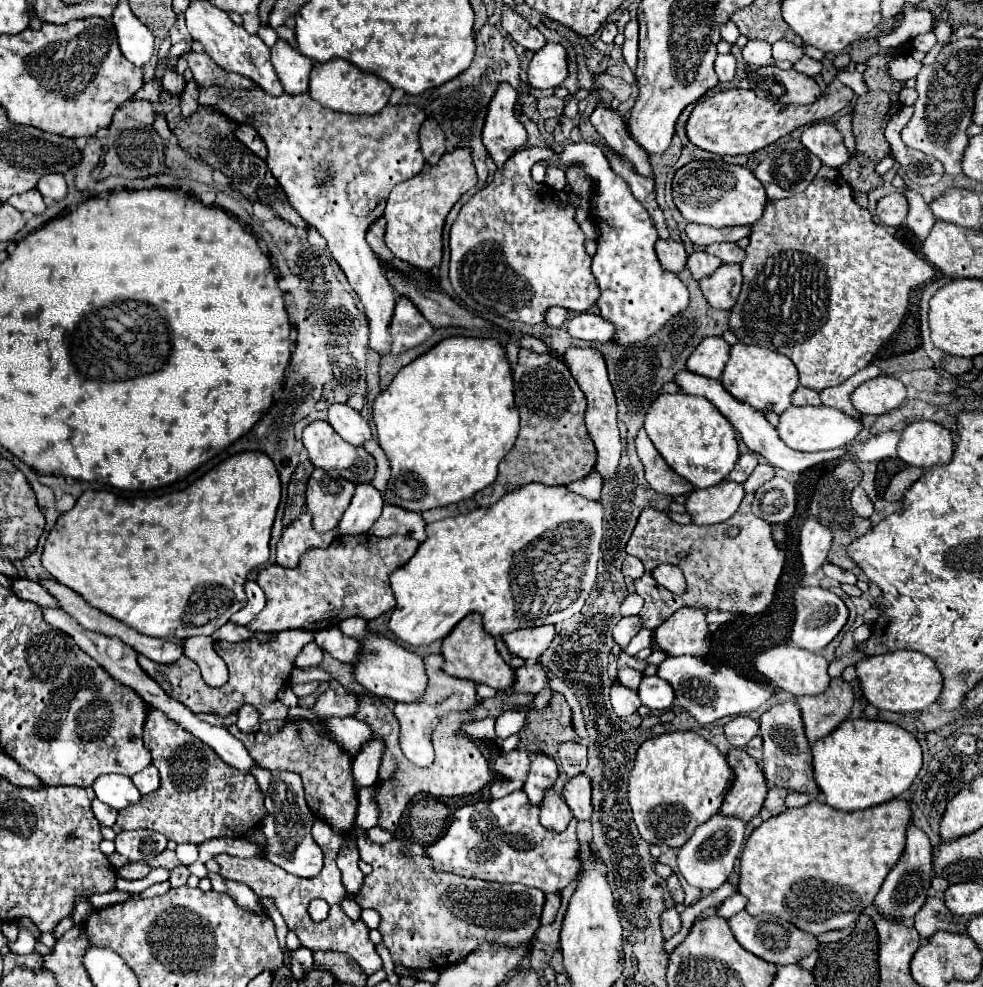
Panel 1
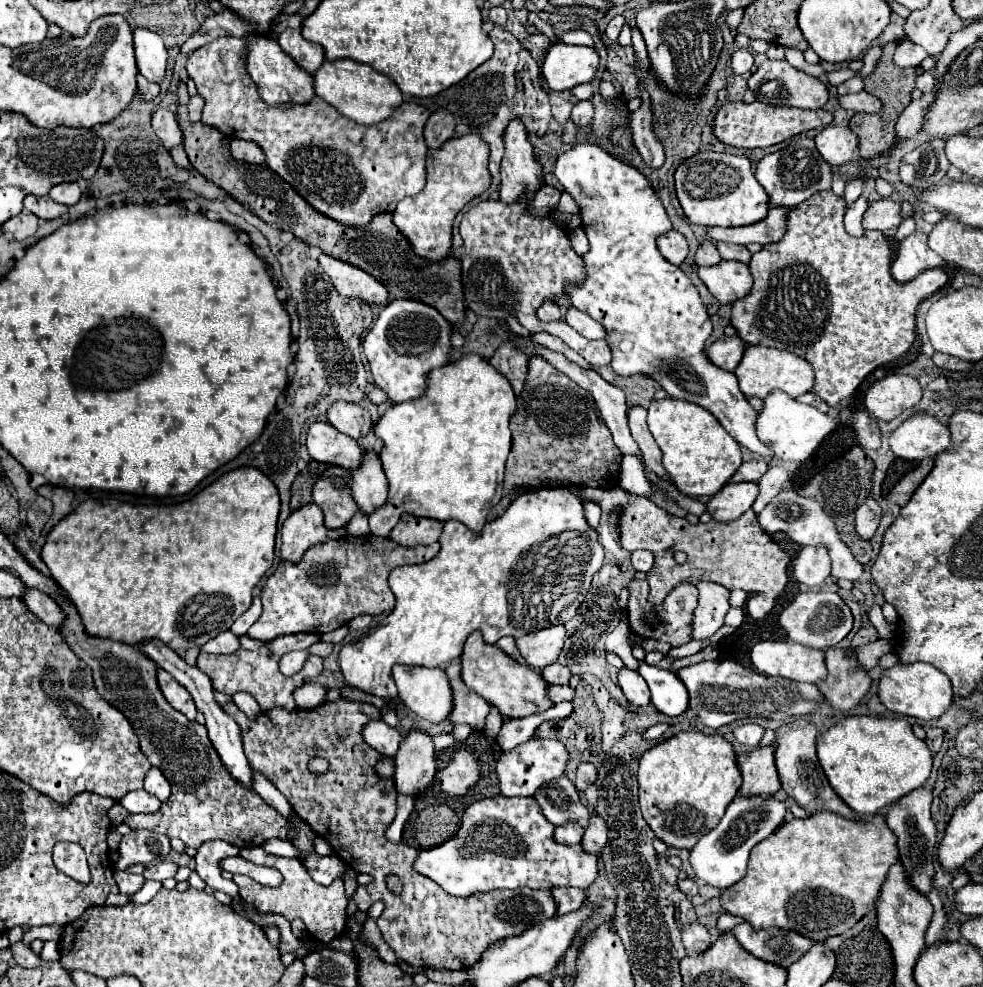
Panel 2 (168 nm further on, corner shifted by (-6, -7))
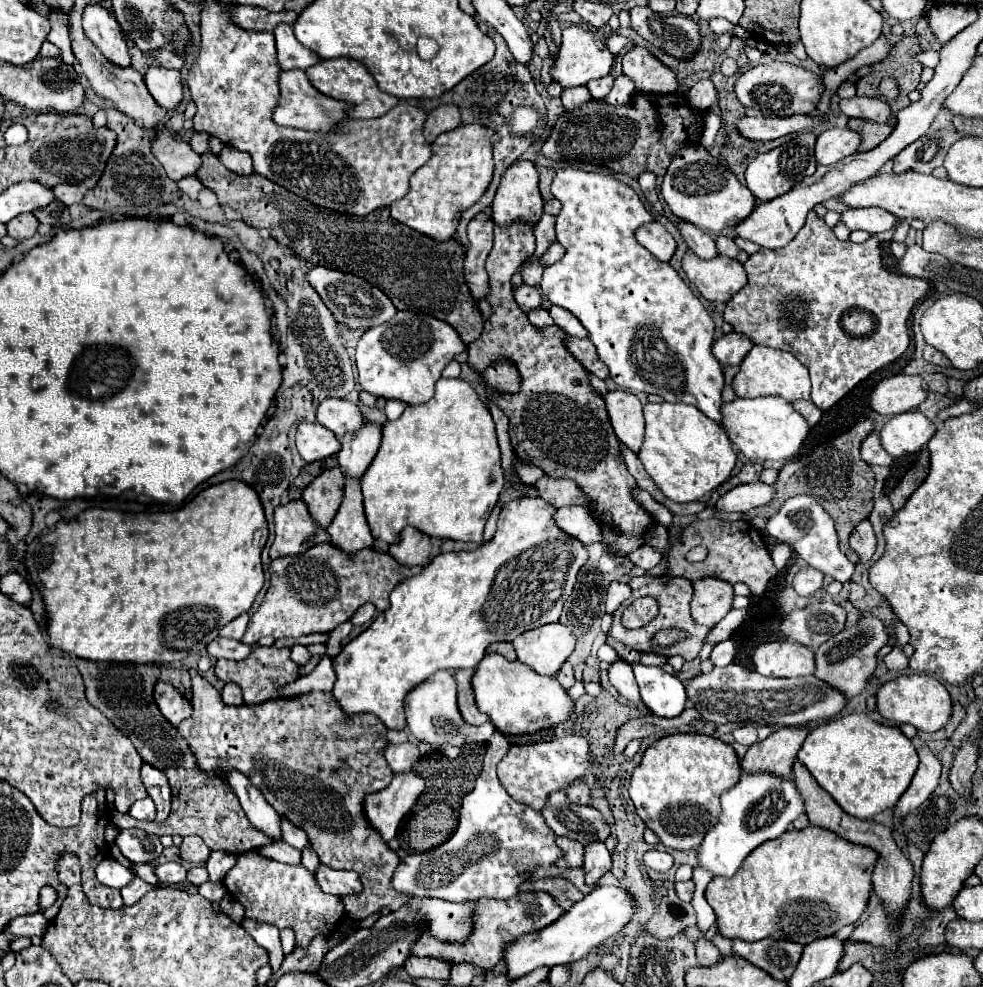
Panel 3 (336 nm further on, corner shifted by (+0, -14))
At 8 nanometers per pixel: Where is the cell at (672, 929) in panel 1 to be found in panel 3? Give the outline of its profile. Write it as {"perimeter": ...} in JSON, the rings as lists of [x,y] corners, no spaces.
{"perimeter":[[[699,939],[695,949],[697,949],[697,961],[699,961],[701,967],[713,967],[713,965],[717,965],[723,959],[719,949],[707,939]]]}

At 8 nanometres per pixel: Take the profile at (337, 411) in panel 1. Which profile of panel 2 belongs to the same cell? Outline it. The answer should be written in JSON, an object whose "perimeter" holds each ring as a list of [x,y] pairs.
{"perimeter":[[[335,402],[329,410],[327,410],[327,420],[333,428],[337,428],[339,432],[359,440],[361,436],[365,436],[373,422],[371,416],[365,408],[361,408],[359,404],[351,404],[351,402]]]}

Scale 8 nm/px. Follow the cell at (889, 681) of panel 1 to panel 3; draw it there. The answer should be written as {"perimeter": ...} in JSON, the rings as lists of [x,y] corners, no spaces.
{"perimeter":[[[911,673],[911,675],[901,675],[893,681],[887,681],[885,685],[879,687],[879,691],[877,691],[877,711],[889,721],[909,723],[917,731],[935,733],[935,731],[939,731],[947,725],[947,721],[951,717],[951,711],[953,711],[953,701],[951,701],[949,691],[935,677],[921,675],[921,673]]]}

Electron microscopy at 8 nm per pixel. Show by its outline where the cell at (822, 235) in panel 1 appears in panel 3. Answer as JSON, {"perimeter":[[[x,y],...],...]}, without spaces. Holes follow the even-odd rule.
{"perimeter":[[[809,211],[805,225],[795,235],[791,243],[781,249],[761,249],[751,255],[745,263],[749,275],[747,285],[727,303],[725,321],[733,325],[735,331],[745,333],[757,345],[767,345],[773,349],[783,349],[795,355],[811,373],[811,401],[823,411],[833,407],[841,397],[845,397],[859,381],[867,379],[877,369],[889,365],[901,357],[909,343],[909,317],[915,303],[925,297],[929,283],[923,279],[889,273],[881,261],[879,239],[869,237],[865,243],[839,241],[827,223],[817,217],[815,211]],[[851,309],[865,309],[877,317],[875,333],[867,337],[851,337],[843,331],[841,317]]]}

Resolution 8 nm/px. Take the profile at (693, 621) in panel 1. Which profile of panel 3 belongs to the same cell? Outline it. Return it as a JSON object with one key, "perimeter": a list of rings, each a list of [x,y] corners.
{"perimeter":[[[705,577],[695,581],[693,587],[695,587],[691,601],[693,619],[705,627],[715,627],[733,605],[735,597],[733,585],[717,577]]]}

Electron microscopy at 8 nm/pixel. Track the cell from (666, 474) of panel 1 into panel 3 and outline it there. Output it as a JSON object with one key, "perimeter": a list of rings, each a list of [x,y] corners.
{"perimeter":[[[615,389],[605,395],[605,403],[607,403],[607,411],[609,411],[617,437],[633,453],[637,453],[645,435],[645,419],[641,411],[643,407],[641,401],[633,393]]]}

